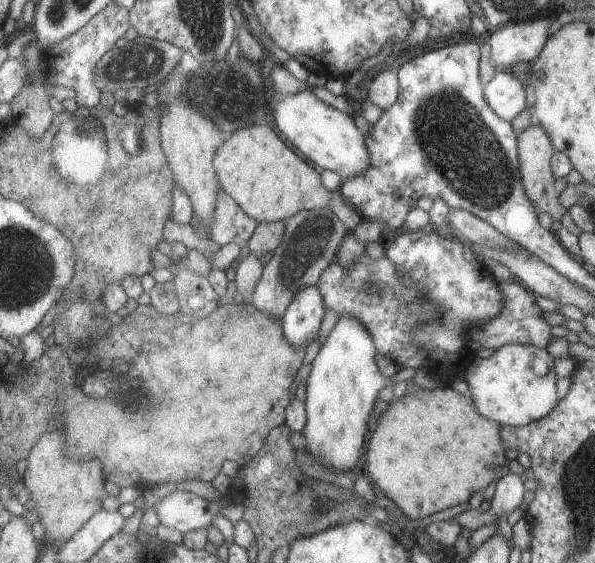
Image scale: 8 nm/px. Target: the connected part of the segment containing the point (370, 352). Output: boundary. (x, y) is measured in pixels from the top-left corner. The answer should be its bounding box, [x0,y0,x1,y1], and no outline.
[304,316,391,473]

